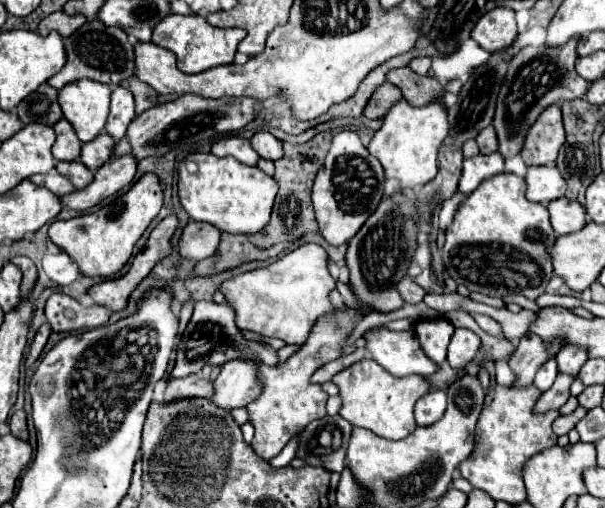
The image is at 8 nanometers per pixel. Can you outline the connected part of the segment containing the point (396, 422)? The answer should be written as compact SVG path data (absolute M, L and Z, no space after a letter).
M363 359L353 363L349 369L343 369L333 377L333 383L339 385L339 395L343 399L343 407L339 411L351 425L363 427L373 431L383 439L403 439L415 431L415 417L413 407L419 397L423 397L431 383L423 375L409 375L409 377L393 377L381 369L371 359Z

